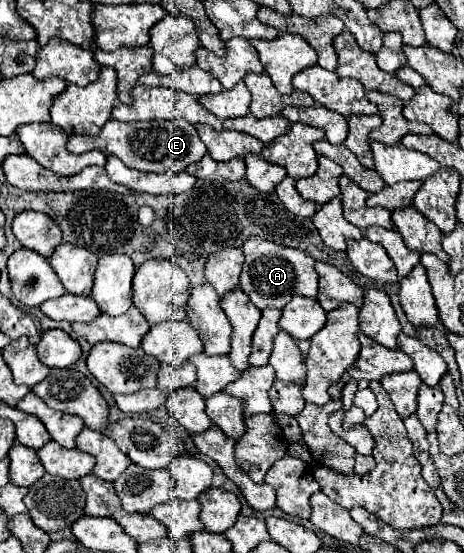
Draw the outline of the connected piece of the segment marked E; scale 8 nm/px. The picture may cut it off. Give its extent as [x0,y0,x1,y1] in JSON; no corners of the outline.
[67,119,207,173]

